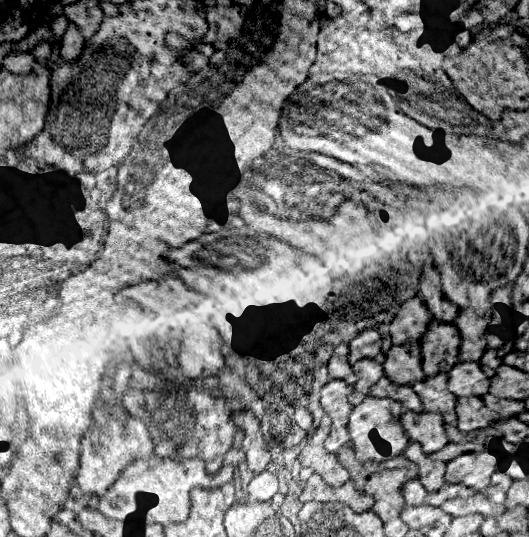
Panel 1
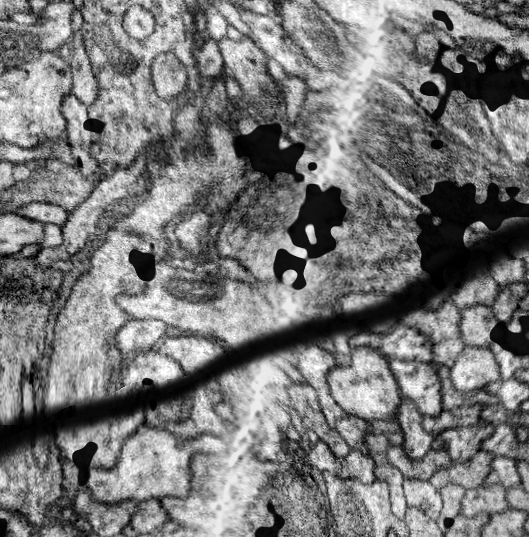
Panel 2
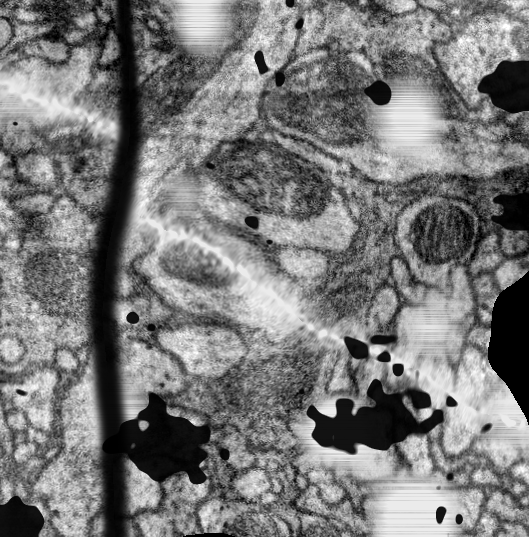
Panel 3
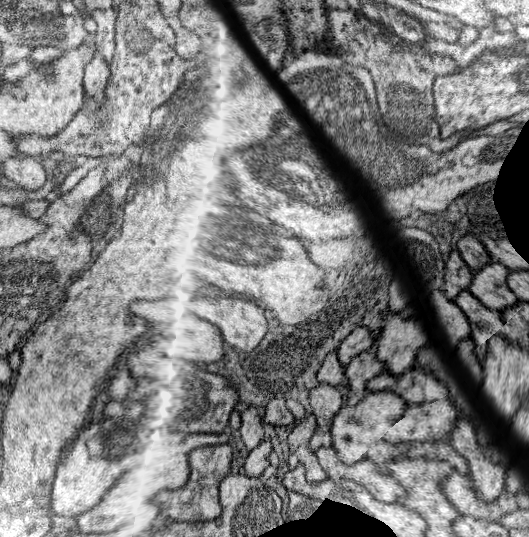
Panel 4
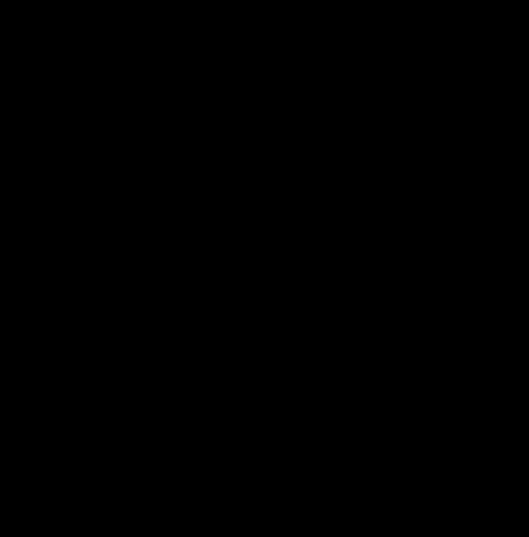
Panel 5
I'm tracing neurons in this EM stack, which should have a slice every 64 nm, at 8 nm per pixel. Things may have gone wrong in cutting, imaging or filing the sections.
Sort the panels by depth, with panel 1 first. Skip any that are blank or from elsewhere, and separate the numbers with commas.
1, 3, 4, 2

